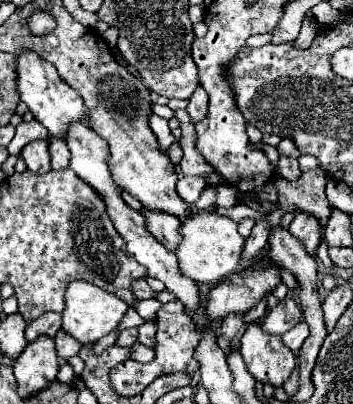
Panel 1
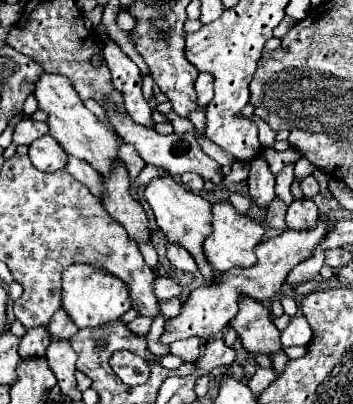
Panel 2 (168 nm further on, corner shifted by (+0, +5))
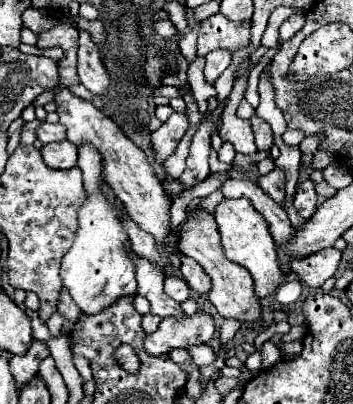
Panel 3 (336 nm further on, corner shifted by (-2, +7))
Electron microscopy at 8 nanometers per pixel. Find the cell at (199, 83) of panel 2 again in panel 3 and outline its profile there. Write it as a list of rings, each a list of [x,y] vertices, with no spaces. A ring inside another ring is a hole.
[[[209,52],[205,56],[207,64],[205,64],[205,80],[207,84],[215,84],[217,78],[221,76],[221,72],[231,64],[231,56],[227,56],[227,52]]]

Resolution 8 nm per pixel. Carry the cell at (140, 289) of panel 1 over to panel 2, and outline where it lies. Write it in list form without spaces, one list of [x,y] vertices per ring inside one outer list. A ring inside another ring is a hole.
[[[163,276],[163,278],[155,280],[155,290],[153,292],[159,300],[171,300],[171,298],[177,298],[181,294],[181,286],[173,278]]]

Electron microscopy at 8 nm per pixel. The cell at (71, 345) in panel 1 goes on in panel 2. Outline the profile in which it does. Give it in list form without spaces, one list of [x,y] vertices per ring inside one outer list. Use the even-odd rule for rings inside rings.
[[[63,308],[53,314],[47,330],[49,330],[53,336],[65,338],[65,340],[69,340],[73,334],[77,334],[77,326],[73,326],[73,320],[69,318],[69,314],[65,314]]]

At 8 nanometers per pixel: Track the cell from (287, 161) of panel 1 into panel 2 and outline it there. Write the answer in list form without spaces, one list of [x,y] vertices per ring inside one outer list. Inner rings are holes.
[[[307,176],[307,178],[299,180],[299,182],[301,182],[301,188],[303,188],[303,196],[305,198],[313,198],[313,196],[321,194],[321,188],[319,188],[319,184],[317,184],[317,180],[313,176]]]

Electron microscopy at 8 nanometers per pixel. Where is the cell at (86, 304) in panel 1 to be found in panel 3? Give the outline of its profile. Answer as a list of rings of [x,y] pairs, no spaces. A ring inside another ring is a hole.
[[[91,146],[79,148],[77,166],[83,172],[83,184],[89,194],[89,202],[85,202],[79,210],[77,238],[73,242],[73,248],[63,256],[61,280],[83,314],[99,314],[101,310],[115,304],[117,300],[125,296],[135,296],[137,292],[135,266],[125,254],[127,234],[119,224],[119,212],[113,210],[107,204],[105,196],[99,192],[99,184],[103,182],[99,152],[95,154]]]

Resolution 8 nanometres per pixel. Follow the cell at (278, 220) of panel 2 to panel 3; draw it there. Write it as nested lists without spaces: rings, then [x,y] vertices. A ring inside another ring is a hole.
[[[275,168],[271,174],[259,178],[259,186],[277,202],[283,204],[285,200],[285,174],[281,168]]]

